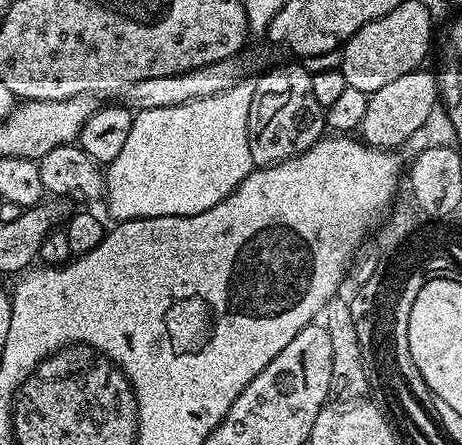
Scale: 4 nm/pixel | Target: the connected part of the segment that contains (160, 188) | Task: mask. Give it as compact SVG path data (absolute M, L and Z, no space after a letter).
M241 80L225 92L210 98L191 100L169 108L137 110L133 115L131 133L119 156L107 163L106 193L109 214L117 222L155 216L195 216L215 208L236 190L237 186L255 168L249 147L249 113L253 86Z

